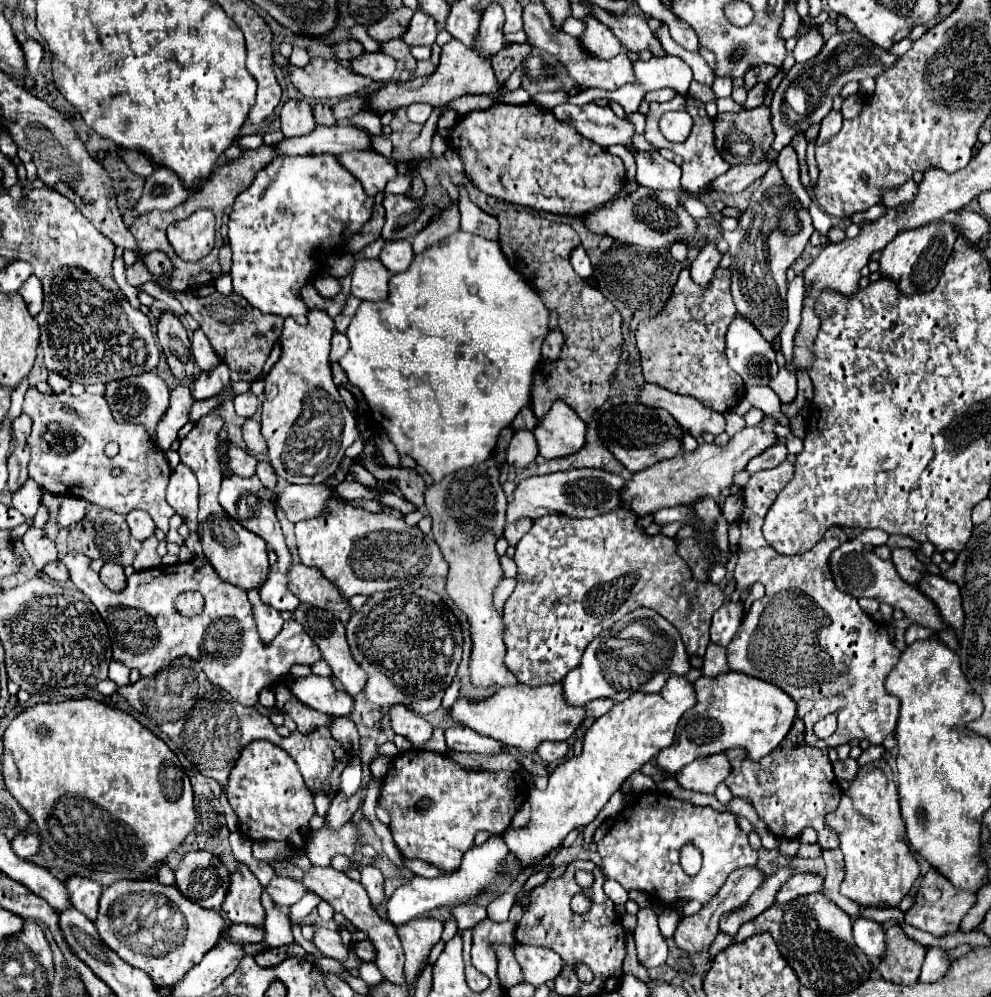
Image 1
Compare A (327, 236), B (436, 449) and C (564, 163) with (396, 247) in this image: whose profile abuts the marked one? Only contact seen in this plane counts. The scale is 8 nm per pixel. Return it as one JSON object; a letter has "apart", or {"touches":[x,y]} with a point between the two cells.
{"A":"apart","B":{"touches":[406,269]},"C":"apart"}

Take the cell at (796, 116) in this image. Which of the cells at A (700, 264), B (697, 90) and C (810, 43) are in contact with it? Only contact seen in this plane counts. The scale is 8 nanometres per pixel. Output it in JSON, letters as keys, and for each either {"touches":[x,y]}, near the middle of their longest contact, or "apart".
{"A":"apart","B":"apart","C":{"touches":[813,56]}}

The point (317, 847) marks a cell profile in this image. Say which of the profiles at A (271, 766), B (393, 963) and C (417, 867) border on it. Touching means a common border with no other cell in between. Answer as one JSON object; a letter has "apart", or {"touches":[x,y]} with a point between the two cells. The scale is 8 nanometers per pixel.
{"A":{"touches":[306,841]},"B":{"touches":[320,865]},"C":"apart"}

